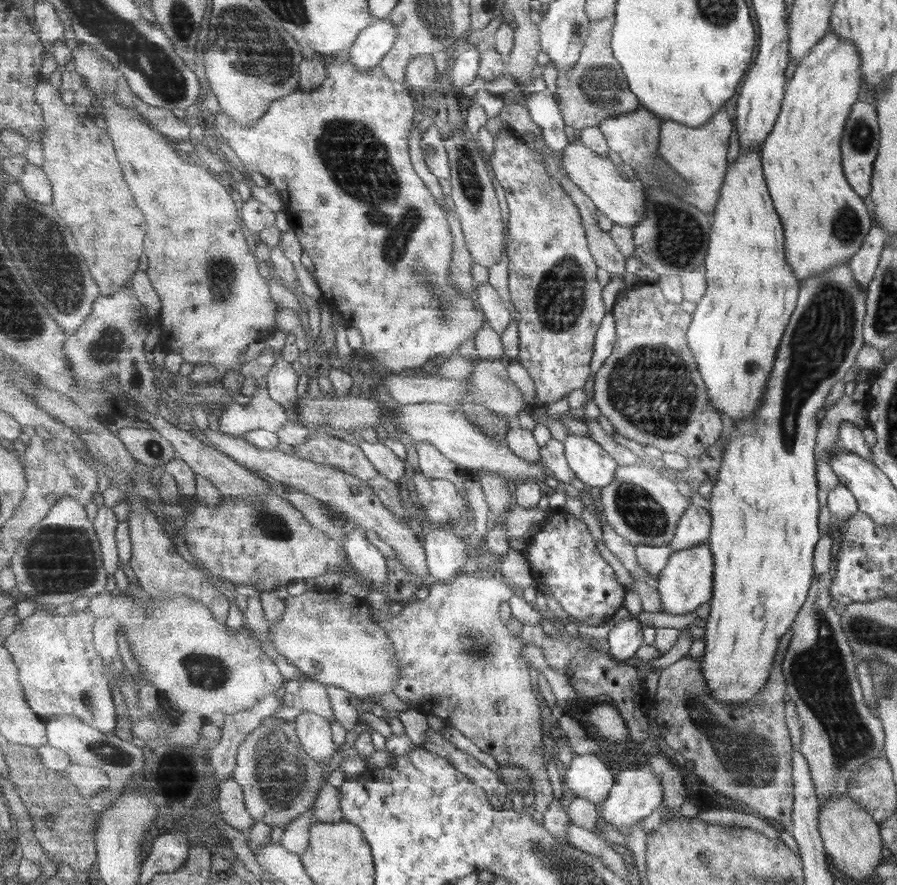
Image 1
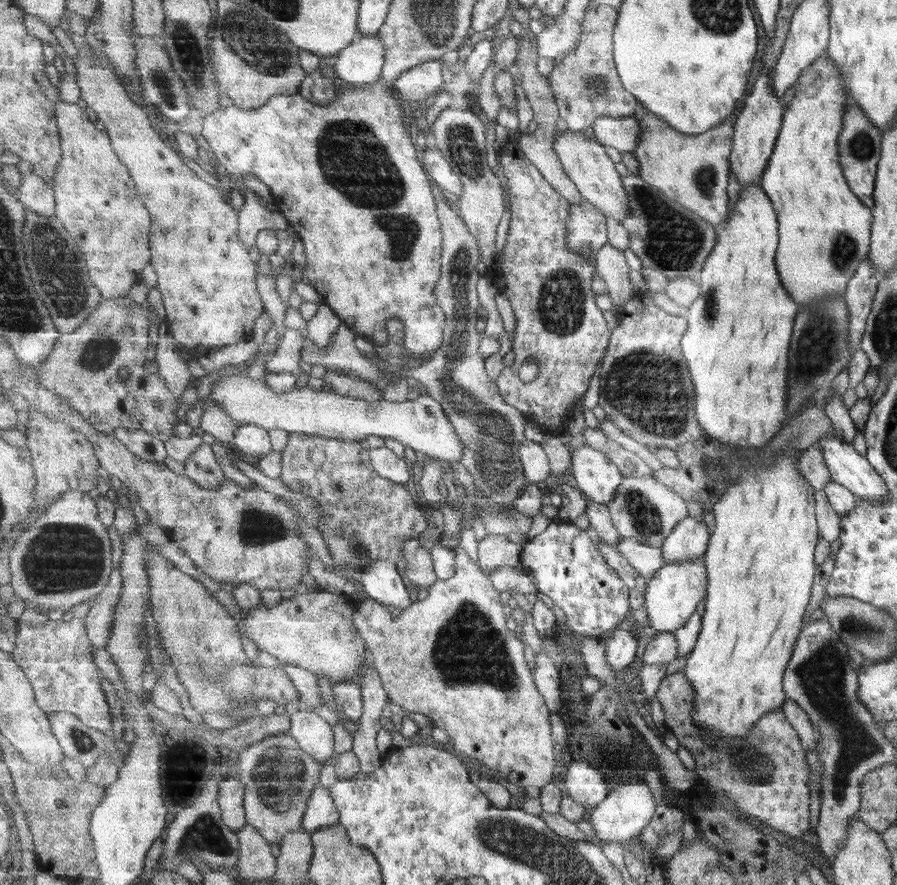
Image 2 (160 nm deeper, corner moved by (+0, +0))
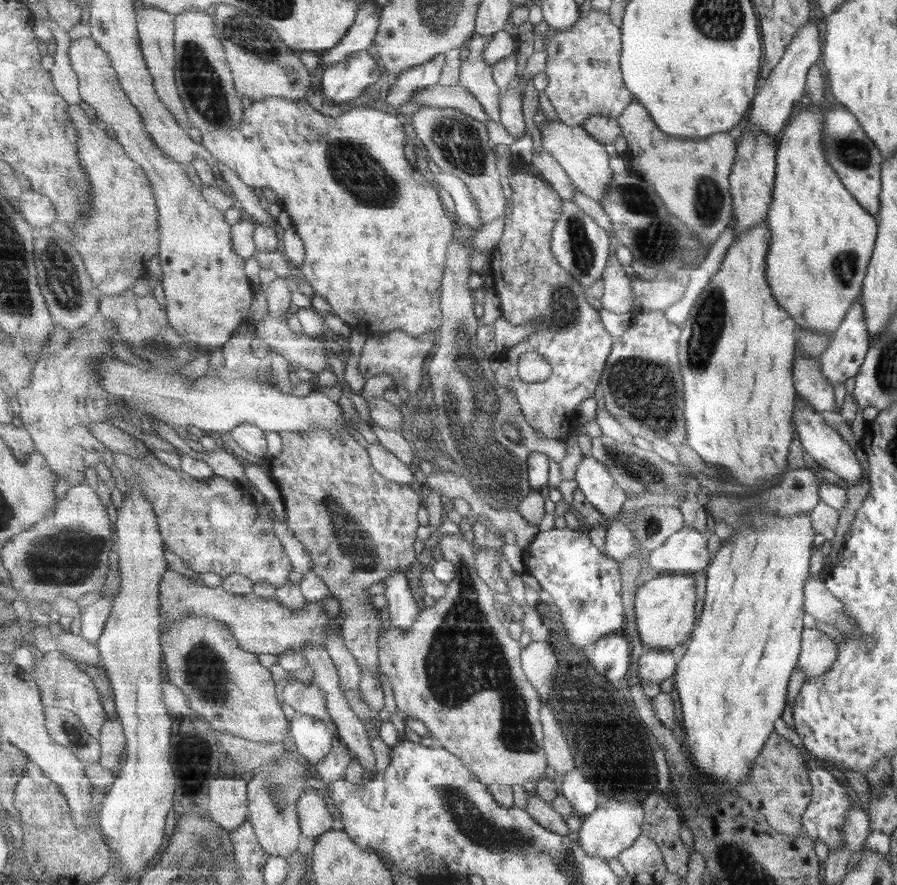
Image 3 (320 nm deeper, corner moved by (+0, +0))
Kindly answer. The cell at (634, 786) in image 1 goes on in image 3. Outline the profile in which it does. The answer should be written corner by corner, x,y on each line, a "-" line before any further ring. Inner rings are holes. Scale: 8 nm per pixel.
608,800
603,807
585,818
578,831
578,842
589,856
618,858
623,851
631,848
641,836
646,815
644,802

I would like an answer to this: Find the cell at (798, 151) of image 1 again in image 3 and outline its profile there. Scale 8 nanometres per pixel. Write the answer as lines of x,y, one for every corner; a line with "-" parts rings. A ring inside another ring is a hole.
815,65
809,67
805,79
805,96
811,101
799,113
793,113
777,138
774,190
765,220
770,232
769,250
766,252
766,280
774,294
775,303
791,317
797,328
832,336
851,303
860,294
865,268
878,231
876,219
855,202
824,157
820,138
822,115
818,111
819,104
824,100
823,89
823,72

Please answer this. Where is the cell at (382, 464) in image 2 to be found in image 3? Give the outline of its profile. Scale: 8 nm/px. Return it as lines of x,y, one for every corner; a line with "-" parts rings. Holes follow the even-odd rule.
379,442
367,444
368,451
374,467
389,480
399,484
410,485
416,476
413,475
414,467
405,465
393,452
389,452

